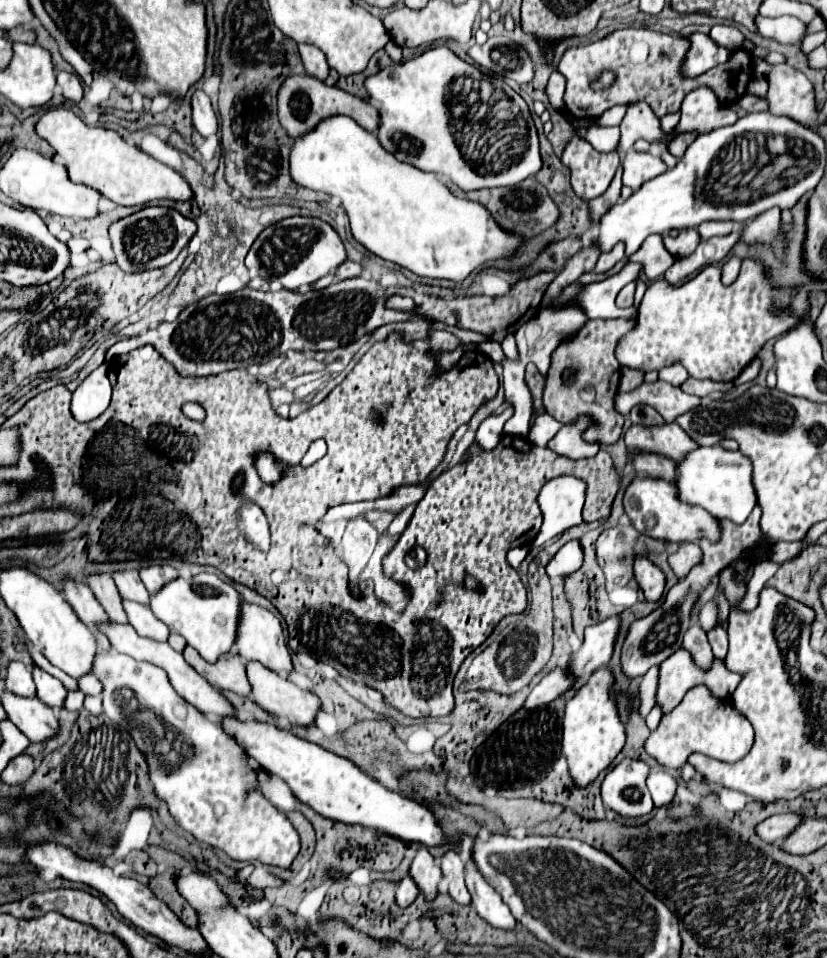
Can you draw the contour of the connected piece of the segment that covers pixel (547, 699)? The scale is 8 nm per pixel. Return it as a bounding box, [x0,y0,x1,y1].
[524,668,572,710]

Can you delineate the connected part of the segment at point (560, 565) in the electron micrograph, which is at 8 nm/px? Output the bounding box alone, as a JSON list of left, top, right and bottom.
[546,538,584,578]

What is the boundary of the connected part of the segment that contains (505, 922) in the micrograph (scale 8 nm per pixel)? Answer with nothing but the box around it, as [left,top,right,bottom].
[466,858,516,930]

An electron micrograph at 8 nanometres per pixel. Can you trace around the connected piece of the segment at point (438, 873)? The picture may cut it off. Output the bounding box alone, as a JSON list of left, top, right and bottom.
[410,848,442,902]

